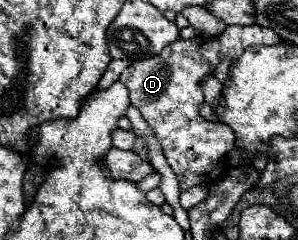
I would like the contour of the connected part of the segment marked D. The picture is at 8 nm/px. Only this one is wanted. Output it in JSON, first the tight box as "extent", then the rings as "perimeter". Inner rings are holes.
{"extent":[121,26,281,190],"perimeter":[[[227,26],[225,32],[215,38],[179,38],[163,48],[159,56],[135,60],[123,70],[121,82],[129,88],[131,104],[141,110],[143,118],[153,128],[169,166],[179,178],[181,190],[213,184],[227,166],[225,156],[235,148],[233,130],[217,122],[207,122],[199,112],[205,102],[203,80],[215,72],[223,58],[235,62],[253,44],[273,46],[281,42],[277,32],[263,26]]]}

